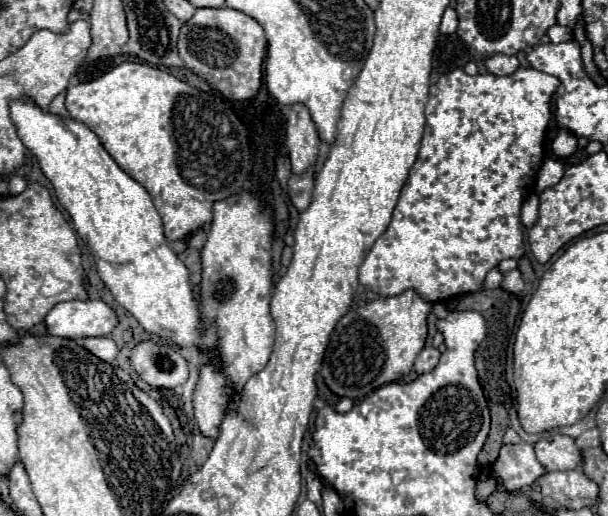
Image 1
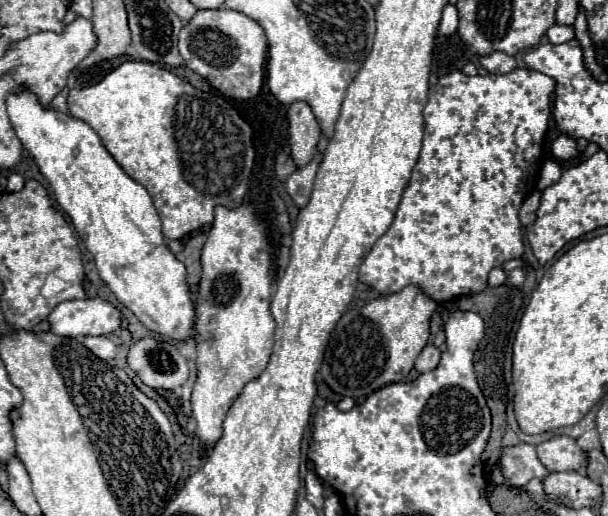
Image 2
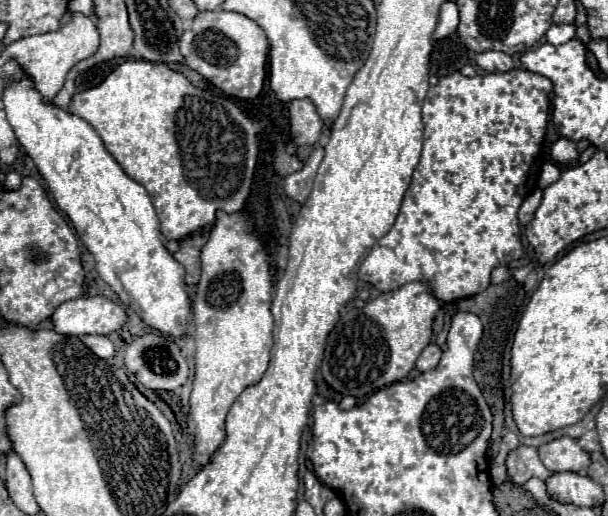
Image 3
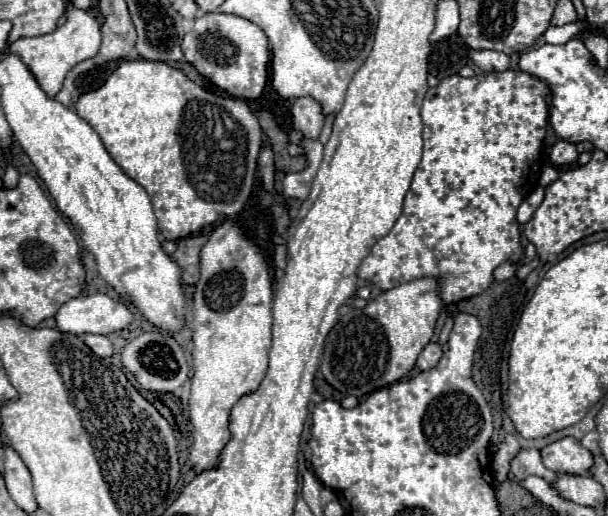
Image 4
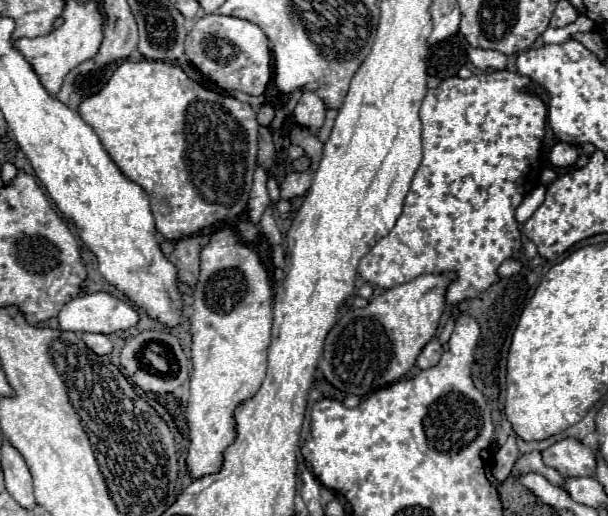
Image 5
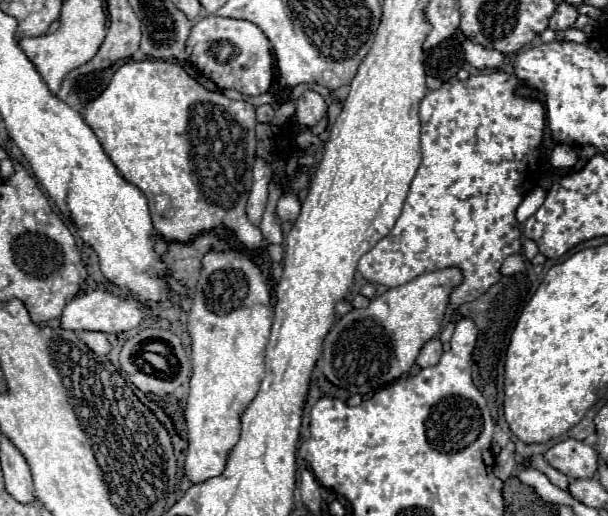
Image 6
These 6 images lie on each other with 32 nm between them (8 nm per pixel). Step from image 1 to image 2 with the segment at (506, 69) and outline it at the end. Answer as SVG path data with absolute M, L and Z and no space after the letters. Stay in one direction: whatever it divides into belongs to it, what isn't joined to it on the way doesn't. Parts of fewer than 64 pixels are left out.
M492 52L492 54L484 54L478 58L480 66L486 68L492 74L508 74L516 68L516 62L512 56L504 54L504 52Z

